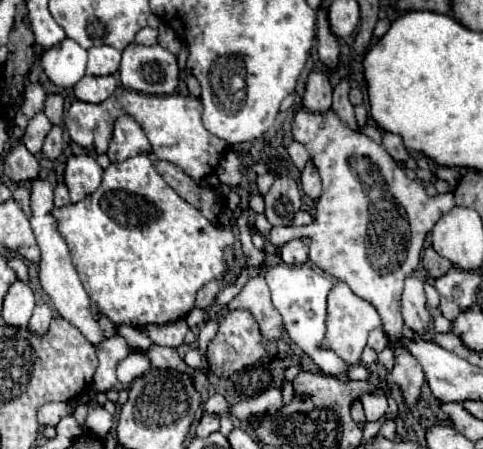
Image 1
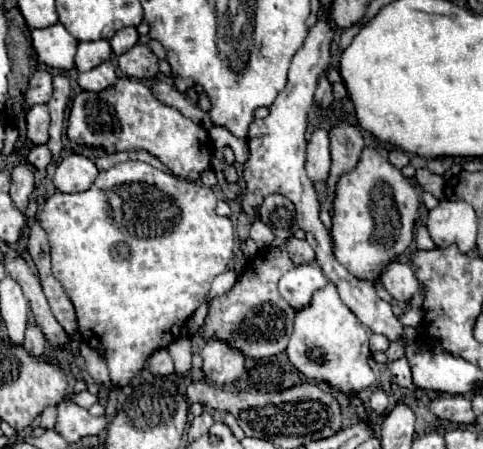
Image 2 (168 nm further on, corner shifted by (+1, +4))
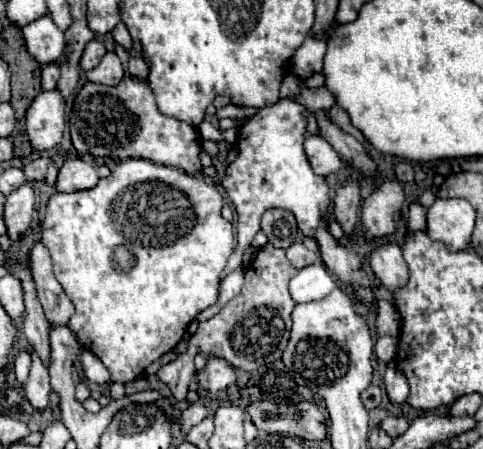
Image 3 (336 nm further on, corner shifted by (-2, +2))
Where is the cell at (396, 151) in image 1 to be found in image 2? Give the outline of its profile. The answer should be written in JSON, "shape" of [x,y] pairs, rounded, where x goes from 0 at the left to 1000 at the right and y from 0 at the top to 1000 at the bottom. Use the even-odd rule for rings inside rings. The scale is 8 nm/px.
{"shape":[[[810,334],[810,339],[805,339],[805,361],[810,361],[818,374],[826,374],[826,379],[839,374],[839,370],[847,365],[847,356],[851,356],[847,343],[834,339],[834,334]]]}

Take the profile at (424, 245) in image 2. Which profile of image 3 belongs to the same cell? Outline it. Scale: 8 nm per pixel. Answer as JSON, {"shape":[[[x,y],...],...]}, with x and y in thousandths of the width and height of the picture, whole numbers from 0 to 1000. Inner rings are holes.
{"shape":[[[853,454],[845,477],[845,512],[878,517],[882,512],[882,463],[874,454]]]}

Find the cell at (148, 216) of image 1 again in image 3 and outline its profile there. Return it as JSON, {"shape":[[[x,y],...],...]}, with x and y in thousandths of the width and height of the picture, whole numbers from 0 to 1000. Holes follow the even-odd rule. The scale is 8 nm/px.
{"shape":[[[265,352],[265,356],[248,361],[228,383],[224,396],[207,396],[207,405],[195,419],[186,419],[186,423],[145,428],[145,432],[116,428],[112,437],[104,437],[99,463],[95,463],[95,486],[87,490],[87,543],[108,566],[108,588],[112,588],[112,615],[116,615],[116,624],[128,633],[133,650],[141,655],[141,664],[157,682],[157,699],[145,708],[141,726],[166,753],[161,762],[178,780],[195,784],[211,802],[211,811],[228,829],[228,851],[253,851],[253,855],[277,851],[277,842],[302,815],[311,815],[331,793],[340,793],[344,784],[352,784],[381,753],[389,722],[418,690],[427,690],[431,682],[439,682],[451,668],[455,606],[468,592],[468,584],[472,584],[472,575],[476,575],[476,566],[484,557],[480,499],[460,486],[455,468],[460,468],[460,437],[451,432],[451,423],[443,414],[431,414],[422,401],[389,392],[385,383],[377,383],[369,374],[348,374],[348,370],[319,365],[311,356],[290,356],[290,352]]]}

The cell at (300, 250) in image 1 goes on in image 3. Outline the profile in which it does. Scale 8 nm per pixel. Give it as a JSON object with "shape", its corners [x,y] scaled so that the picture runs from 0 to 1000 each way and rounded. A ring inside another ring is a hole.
{"shape":[[[609,539],[609,543],[592,557],[592,570],[596,570],[600,588],[605,588],[609,597],[617,597],[617,601],[629,597],[629,592],[650,588],[650,584],[658,579],[658,566],[646,561],[646,557],[638,557],[625,539]]]}

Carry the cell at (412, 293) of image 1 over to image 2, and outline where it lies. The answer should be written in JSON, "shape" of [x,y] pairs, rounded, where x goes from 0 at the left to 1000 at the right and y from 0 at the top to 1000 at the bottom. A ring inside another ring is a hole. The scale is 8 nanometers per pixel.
{"shape":[[[814,579],[797,592],[797,601],[789,606],[789,628],[822,673],[843,673],[867,646],[859,606],[847,588],[834,588],[826,579]]]}

